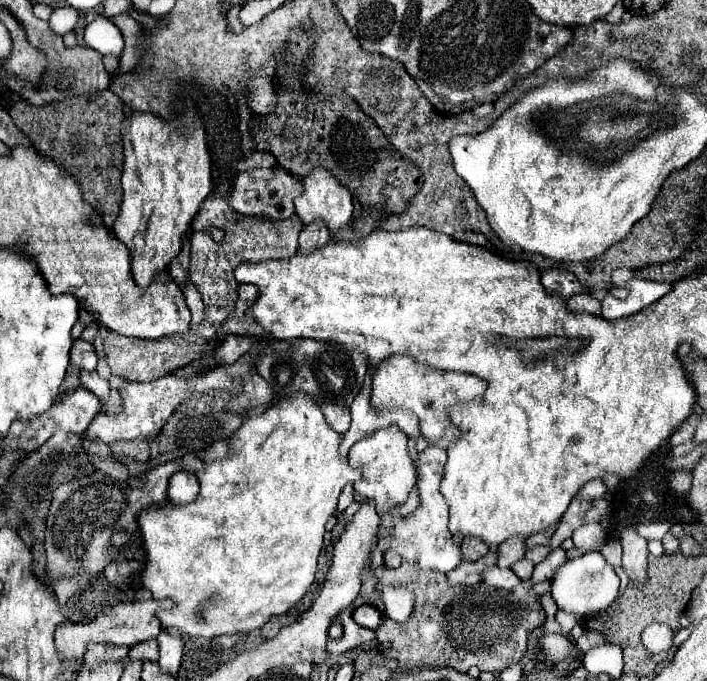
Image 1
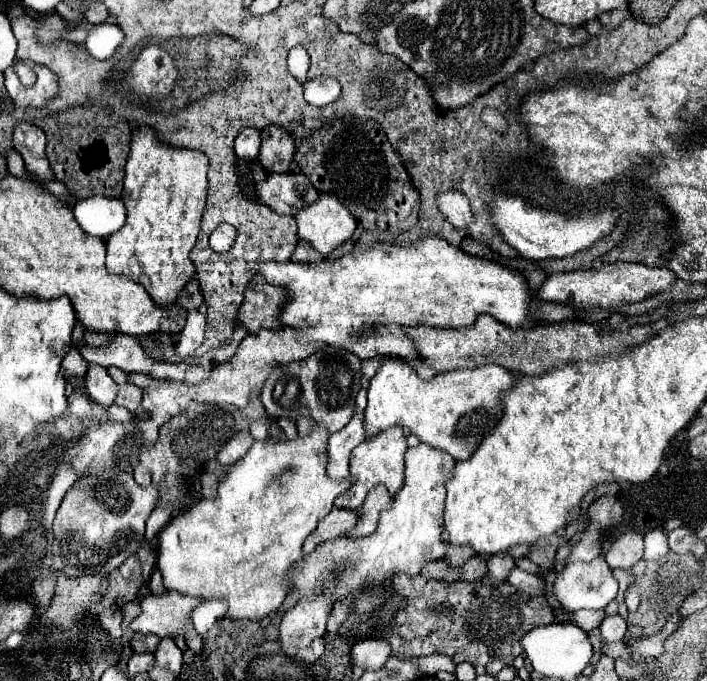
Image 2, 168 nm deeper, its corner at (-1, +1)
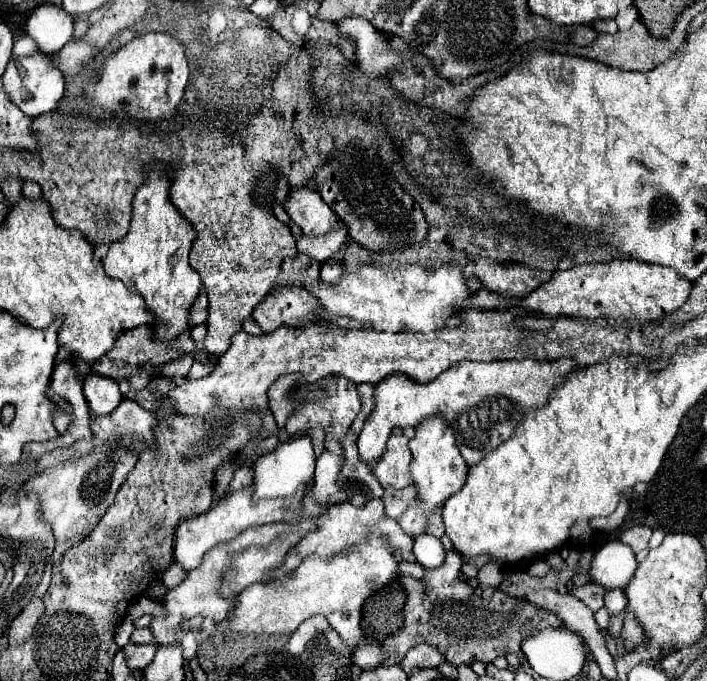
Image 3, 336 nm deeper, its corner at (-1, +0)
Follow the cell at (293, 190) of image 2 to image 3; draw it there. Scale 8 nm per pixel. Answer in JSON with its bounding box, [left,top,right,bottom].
[284,188,338,236]

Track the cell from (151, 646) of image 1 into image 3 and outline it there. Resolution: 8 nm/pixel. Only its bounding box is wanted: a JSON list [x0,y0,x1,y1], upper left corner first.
[130,628,156,644]

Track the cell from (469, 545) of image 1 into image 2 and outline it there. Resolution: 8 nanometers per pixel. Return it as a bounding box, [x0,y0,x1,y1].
[446,543,476,567]

